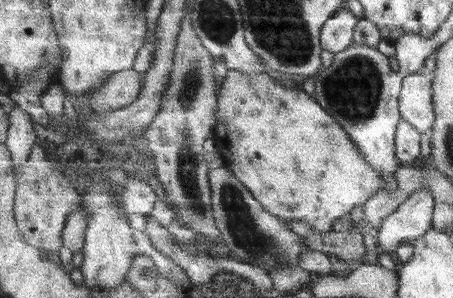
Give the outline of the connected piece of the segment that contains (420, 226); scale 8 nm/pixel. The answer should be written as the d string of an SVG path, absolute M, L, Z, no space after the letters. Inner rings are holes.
M430 188L413 191L394 213L384 218L382 227L377 230L378 245L384 252L390 252L400 244L412 244L415 239L422 237L433 228L436 204Z

